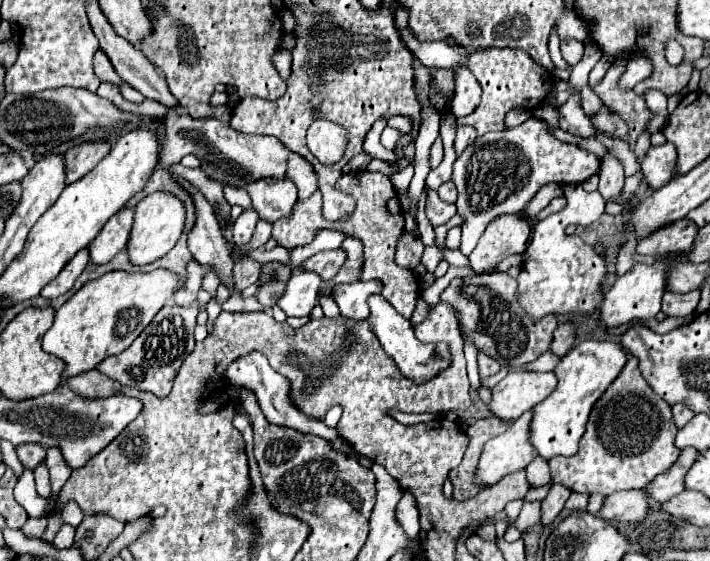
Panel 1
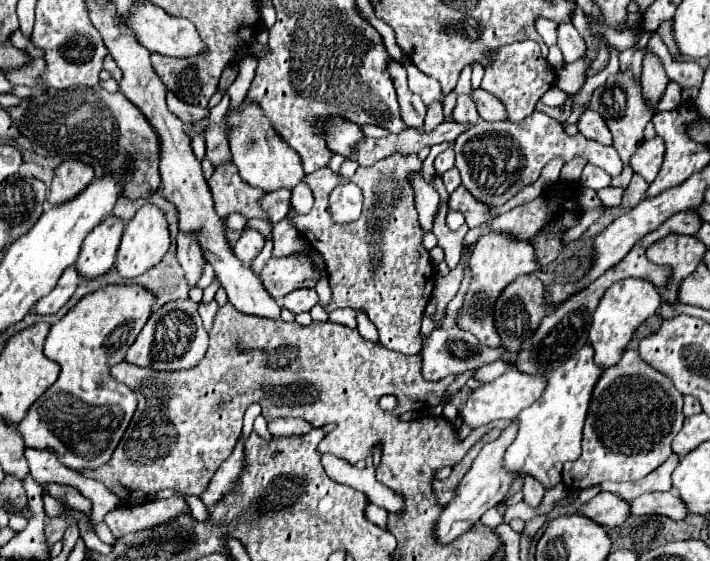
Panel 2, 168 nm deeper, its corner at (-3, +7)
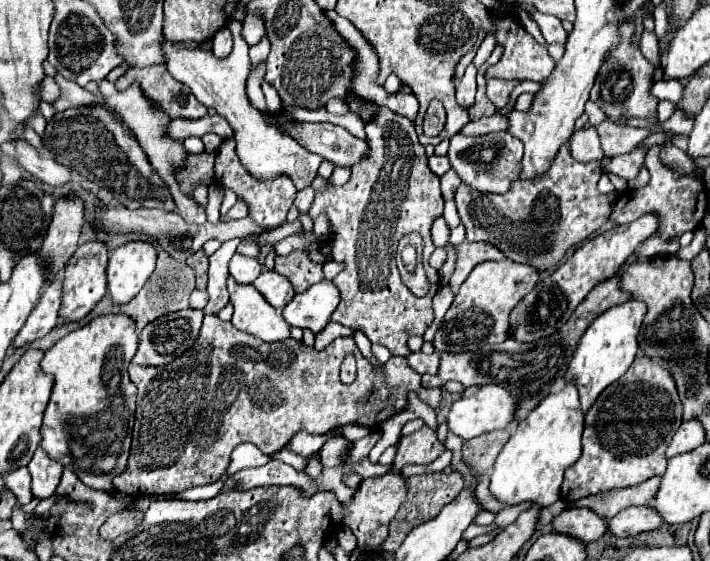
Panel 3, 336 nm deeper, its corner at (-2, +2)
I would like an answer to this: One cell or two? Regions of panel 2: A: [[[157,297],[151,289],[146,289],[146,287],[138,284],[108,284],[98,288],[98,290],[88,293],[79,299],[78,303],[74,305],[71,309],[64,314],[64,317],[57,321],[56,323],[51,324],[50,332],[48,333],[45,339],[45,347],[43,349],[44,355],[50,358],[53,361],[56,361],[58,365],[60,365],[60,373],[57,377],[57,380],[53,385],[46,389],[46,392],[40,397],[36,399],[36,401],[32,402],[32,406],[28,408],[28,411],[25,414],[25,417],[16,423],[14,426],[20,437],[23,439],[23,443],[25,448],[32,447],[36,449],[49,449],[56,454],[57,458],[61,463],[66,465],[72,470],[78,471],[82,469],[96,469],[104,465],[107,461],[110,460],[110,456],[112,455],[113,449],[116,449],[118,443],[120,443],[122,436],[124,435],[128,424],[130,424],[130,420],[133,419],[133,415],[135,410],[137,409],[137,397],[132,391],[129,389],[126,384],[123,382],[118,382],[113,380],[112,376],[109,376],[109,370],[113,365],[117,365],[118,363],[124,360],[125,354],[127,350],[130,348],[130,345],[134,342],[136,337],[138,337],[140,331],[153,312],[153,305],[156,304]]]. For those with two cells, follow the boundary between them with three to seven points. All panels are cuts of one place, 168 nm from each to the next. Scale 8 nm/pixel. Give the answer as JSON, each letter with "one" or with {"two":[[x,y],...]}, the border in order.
{"A":"one"}

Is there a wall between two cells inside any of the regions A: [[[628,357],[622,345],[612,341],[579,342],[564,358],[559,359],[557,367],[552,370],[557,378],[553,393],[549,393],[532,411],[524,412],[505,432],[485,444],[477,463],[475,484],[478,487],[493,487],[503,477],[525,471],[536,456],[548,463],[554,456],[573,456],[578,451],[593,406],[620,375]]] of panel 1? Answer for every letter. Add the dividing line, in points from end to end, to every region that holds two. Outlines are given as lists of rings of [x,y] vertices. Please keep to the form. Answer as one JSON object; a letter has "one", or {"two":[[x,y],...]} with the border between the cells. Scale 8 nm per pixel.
{"A":{"two":[[532,411],[528,441],[538,455]]}}

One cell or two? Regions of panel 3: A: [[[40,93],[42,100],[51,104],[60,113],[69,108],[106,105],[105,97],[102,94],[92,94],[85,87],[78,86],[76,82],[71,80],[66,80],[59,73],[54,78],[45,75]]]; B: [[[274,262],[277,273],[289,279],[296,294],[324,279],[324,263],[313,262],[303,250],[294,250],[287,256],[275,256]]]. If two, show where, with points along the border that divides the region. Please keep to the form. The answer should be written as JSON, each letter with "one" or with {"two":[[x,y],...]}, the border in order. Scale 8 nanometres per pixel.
{"A":{"two":[[54,78],[59,88],[59,96],[53,104]]},"B":"one"}

